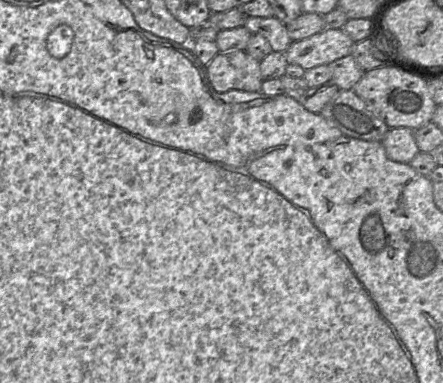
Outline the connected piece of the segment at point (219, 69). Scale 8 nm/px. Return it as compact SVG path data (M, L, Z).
M244 50L219 51L205 68L208 82L217 93L226 93L231 90L261 92L263 81L260 62Z

